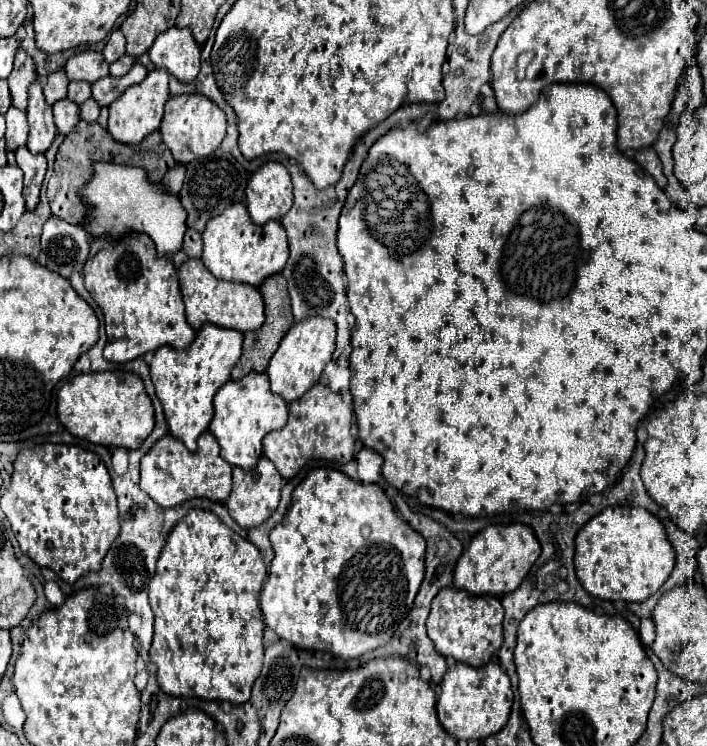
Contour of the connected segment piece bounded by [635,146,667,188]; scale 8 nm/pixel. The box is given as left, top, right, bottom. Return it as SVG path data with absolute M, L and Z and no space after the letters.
M653 146L639 150L639 152L635 154L635 162L637 162L639 166L643 166L643 168L655 178L655 182L657 182L659 188L663 188L663 186L667 184L667 178L665 178L663 172L661 172L661 160L659 160L659 156L655 154Z

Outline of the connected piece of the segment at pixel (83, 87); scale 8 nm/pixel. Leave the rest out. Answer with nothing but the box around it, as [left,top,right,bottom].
[67,82,91,104]

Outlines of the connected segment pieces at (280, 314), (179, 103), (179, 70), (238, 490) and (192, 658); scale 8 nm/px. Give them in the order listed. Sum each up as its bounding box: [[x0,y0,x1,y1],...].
[[231,274,293,380],[161,94,227,164],[149,26,199,82],[227,456,283,528],[149,508,267,704]]

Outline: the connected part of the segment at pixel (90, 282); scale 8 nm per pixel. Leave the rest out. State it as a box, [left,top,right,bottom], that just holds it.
[83,234,195,362]

